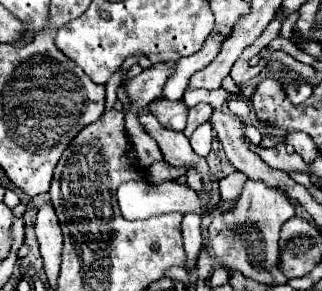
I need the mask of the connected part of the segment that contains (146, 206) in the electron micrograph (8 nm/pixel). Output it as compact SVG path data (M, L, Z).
M133 179L133 181L125 181L119 185L119 209L121 209L121 215L125 219L131 219L131 221L137 221L137 219L149 219L149 217L155 217L155 215L161 215L161 213L171 213L171 211L177 211L177 213L185 213L185 211L197 211L199 215L211 211L213 203L205 197L199 197L195 195L193 189L189 189L187 185L181 185L181 183L175 183L175 181L165 181L161 185L153 185L145 179Z

